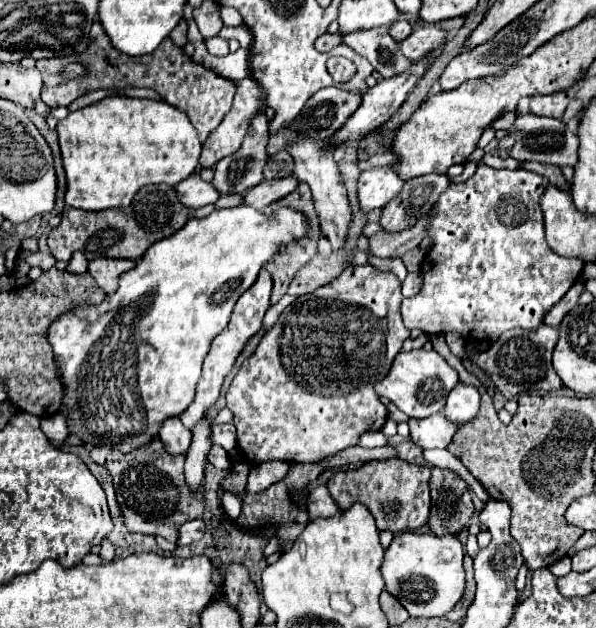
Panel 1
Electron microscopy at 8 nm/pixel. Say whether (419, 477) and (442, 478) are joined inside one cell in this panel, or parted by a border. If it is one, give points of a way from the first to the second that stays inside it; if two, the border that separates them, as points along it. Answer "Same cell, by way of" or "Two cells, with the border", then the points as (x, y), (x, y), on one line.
Two cells, with the border (427, 524), (431, 504), (429, 481), (432, 475), (432, 471), (430, 466)

